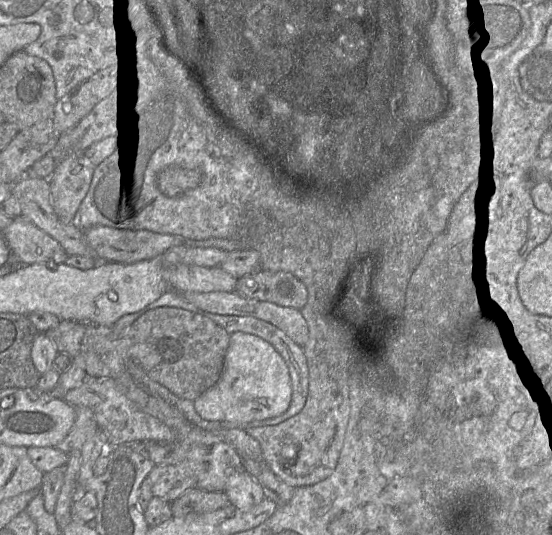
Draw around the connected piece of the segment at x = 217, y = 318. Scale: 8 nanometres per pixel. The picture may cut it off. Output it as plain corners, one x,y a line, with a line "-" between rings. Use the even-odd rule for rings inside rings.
204,311
198,312
198,314
210,319
219,327
225,329
229,334
235,332
242,332
242,333
257,336
263,339
264,341
268,342
274,348
274,350
280,355
280,357
282,358
288,369
290,385
291,385
291,400
286,411
281,415
278,415
271,419
252,422
248,424
245,430
248,427
277,425
283,422
284,420
292,417
293,415
297,414
302,409
304,405
303,386
305,386
305,388
307,386
307,366
306,366
306,360
305,360
304,350
302,346
297,345
286,334
284,334
282,331
272,326
271,324
251,316
219,315
219,314
204,312

